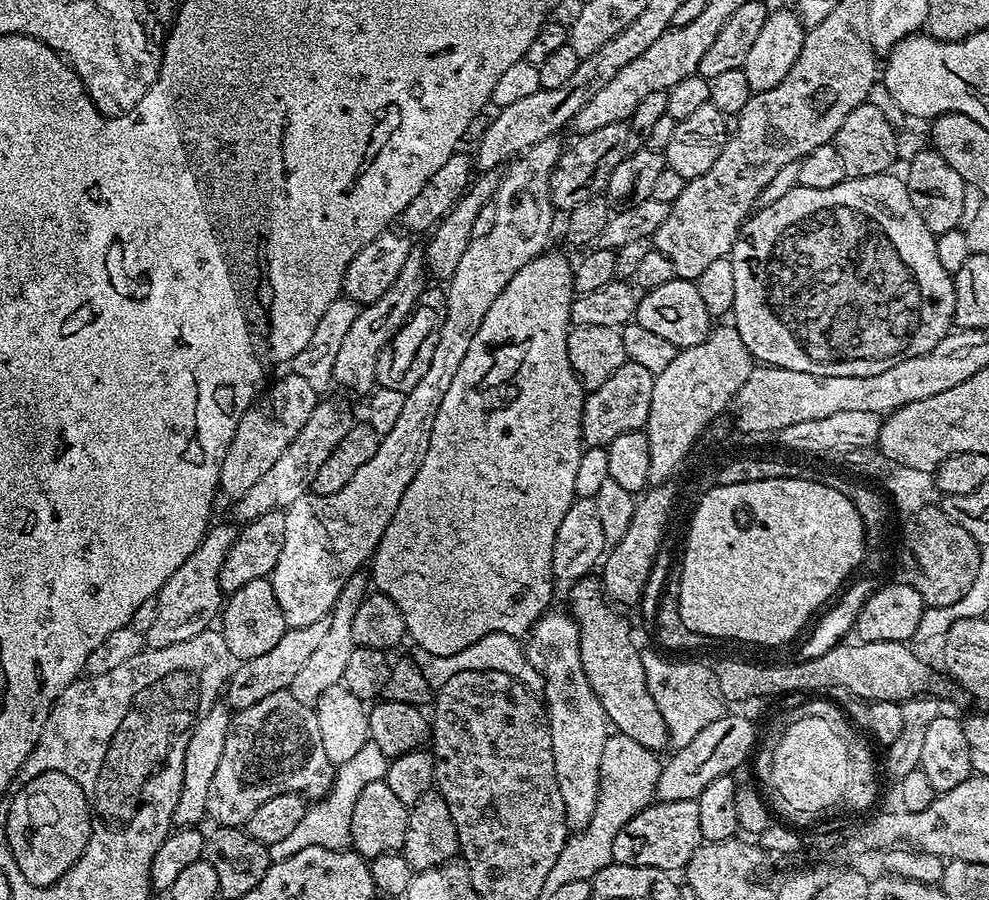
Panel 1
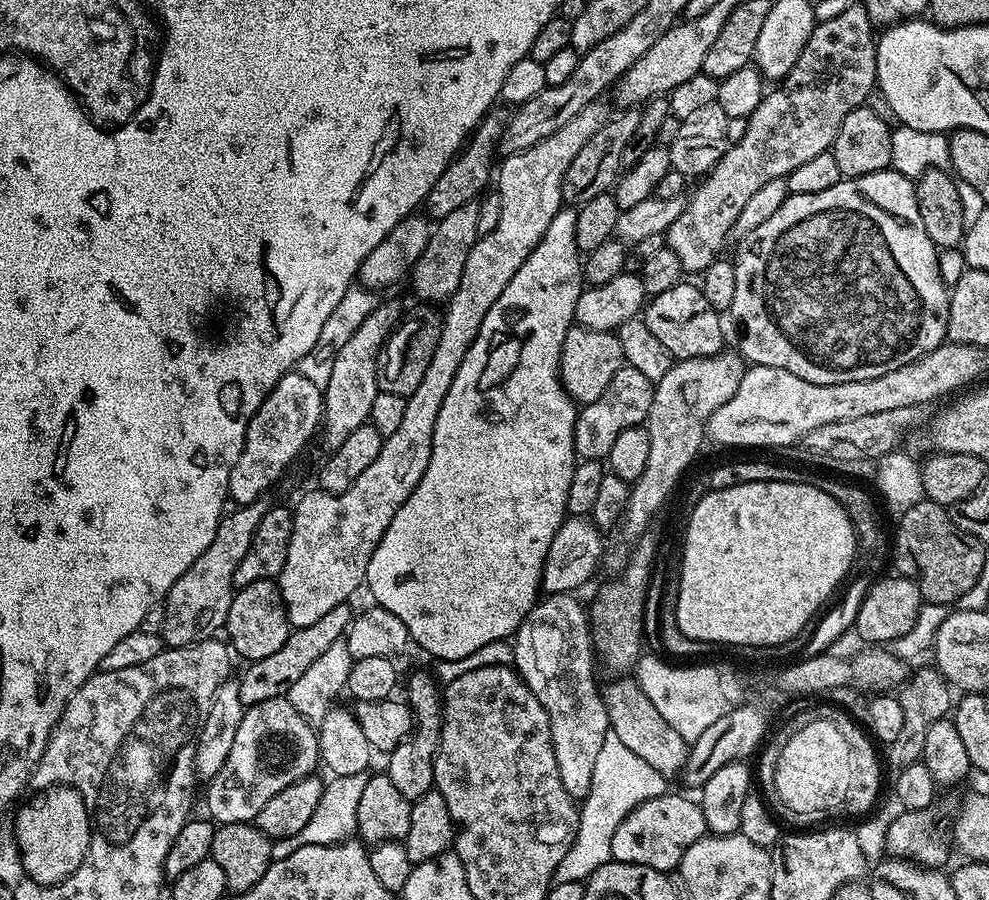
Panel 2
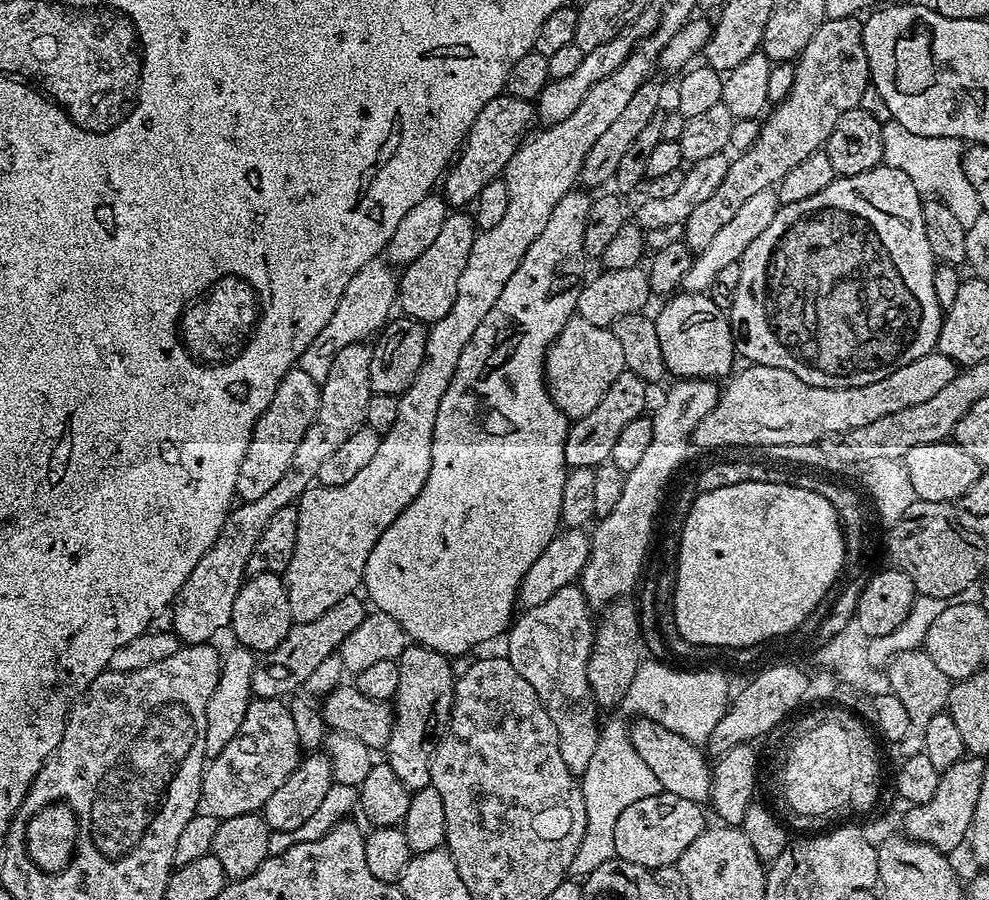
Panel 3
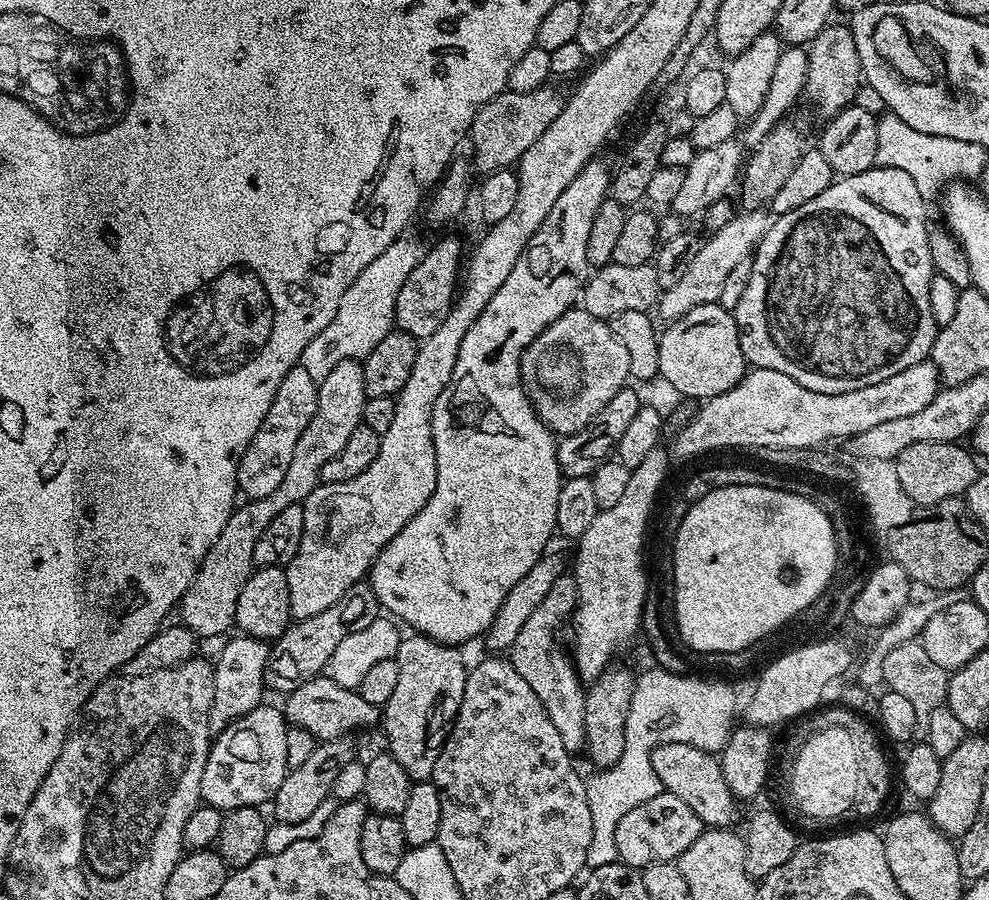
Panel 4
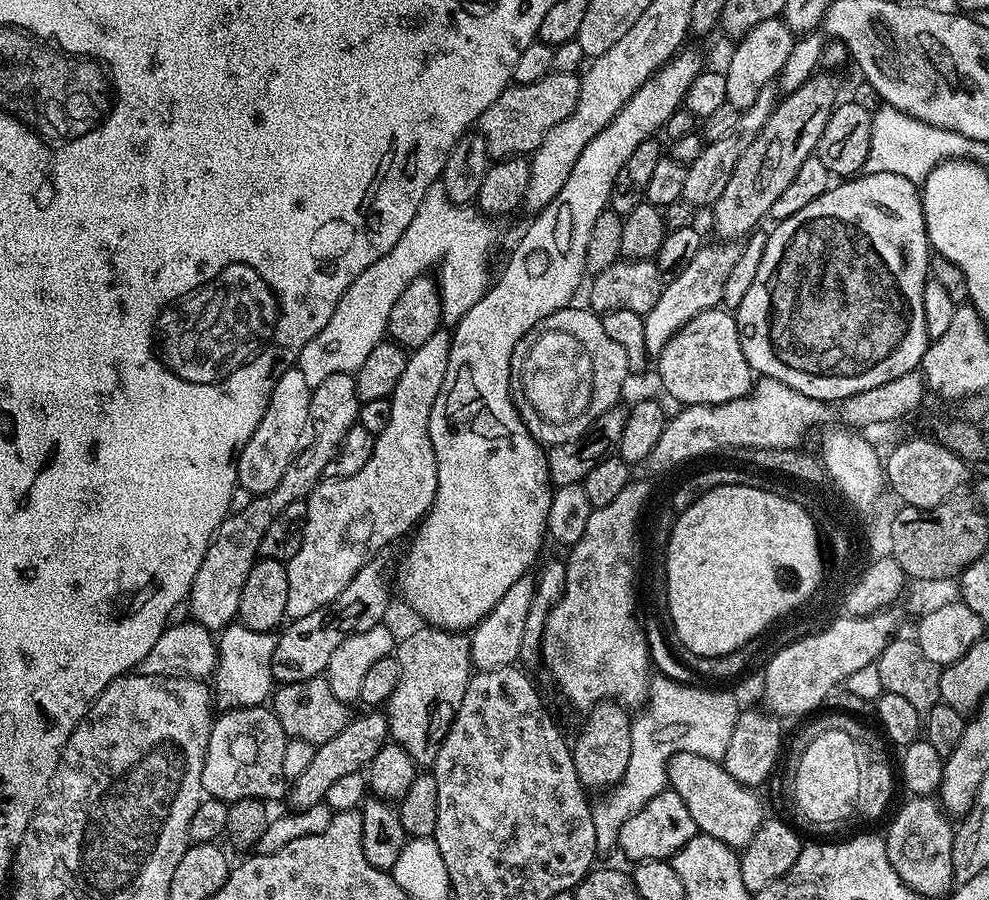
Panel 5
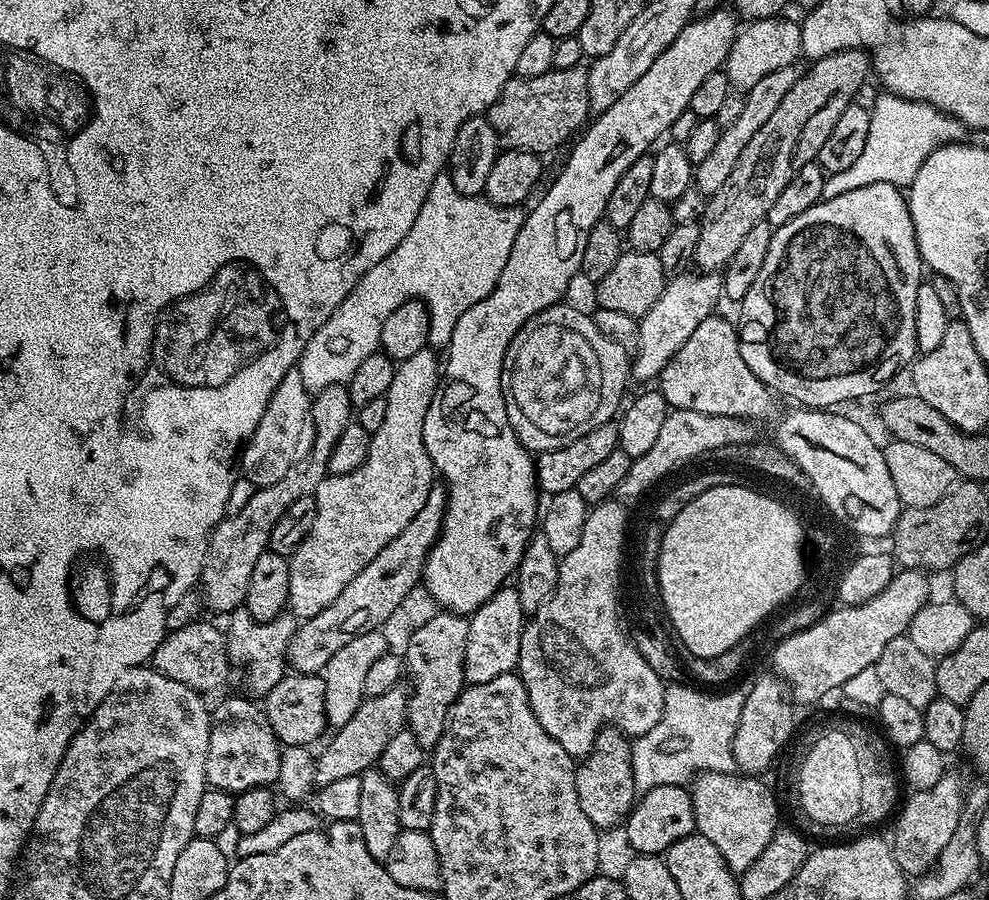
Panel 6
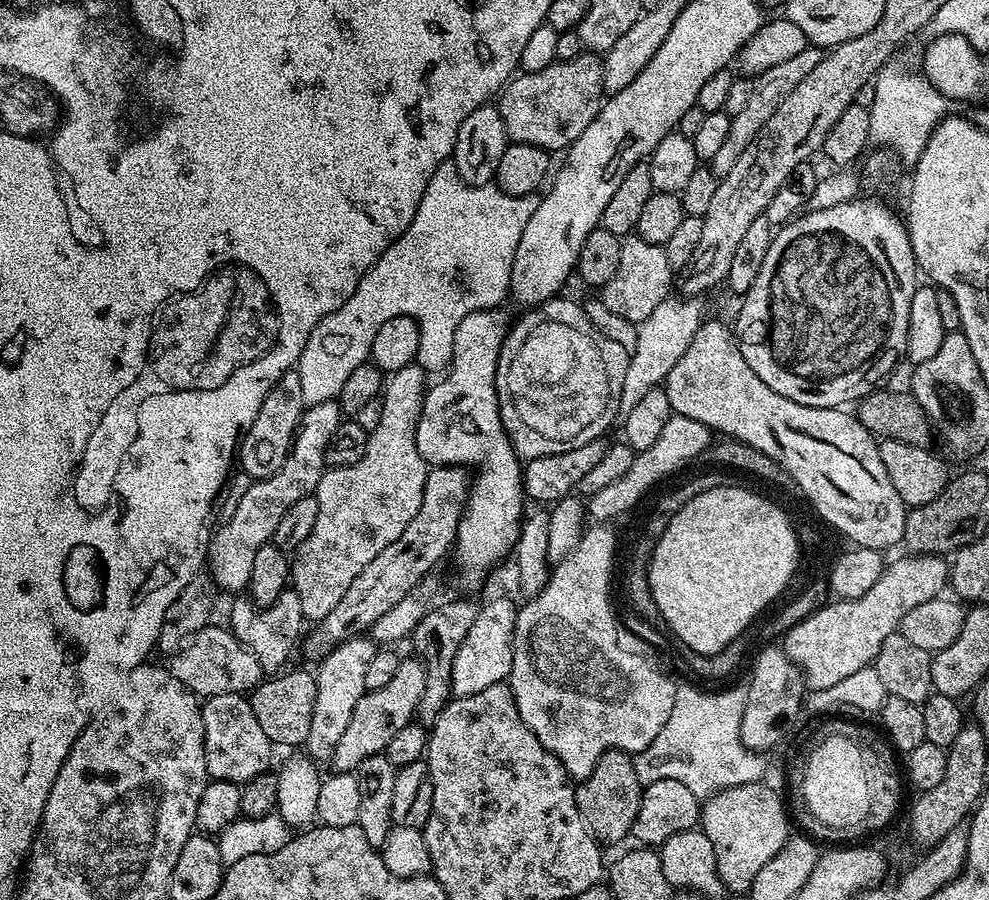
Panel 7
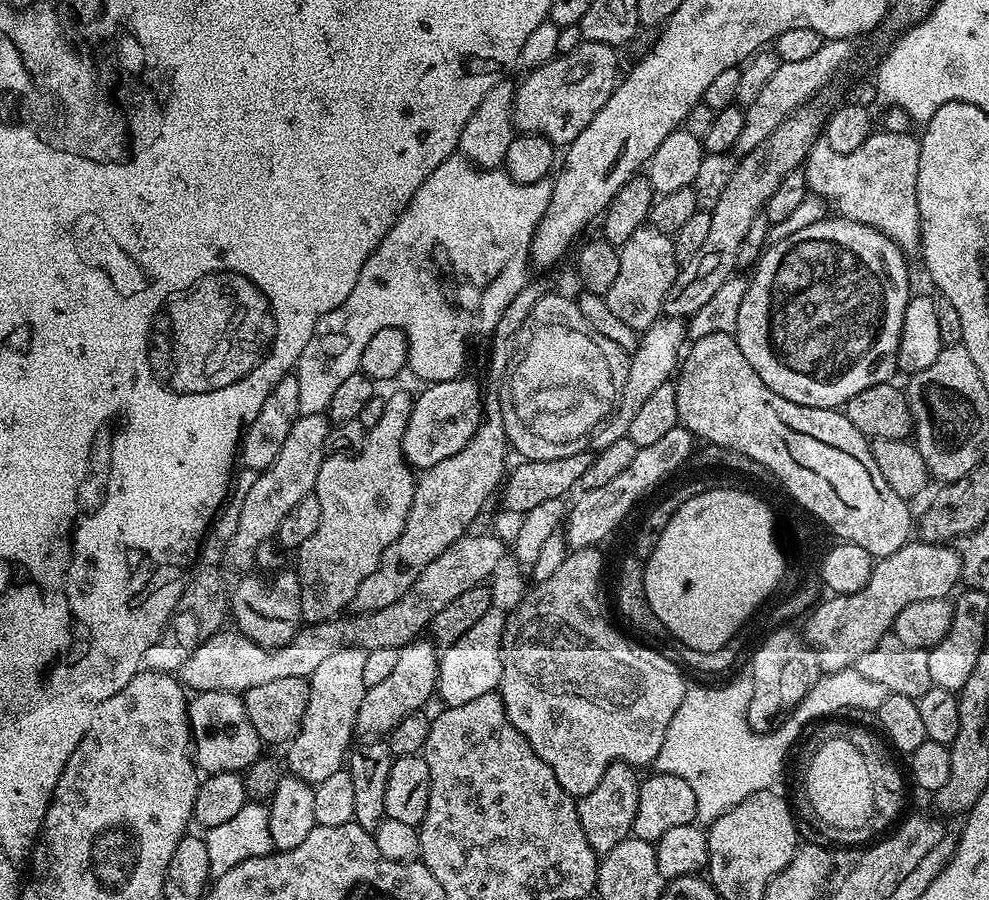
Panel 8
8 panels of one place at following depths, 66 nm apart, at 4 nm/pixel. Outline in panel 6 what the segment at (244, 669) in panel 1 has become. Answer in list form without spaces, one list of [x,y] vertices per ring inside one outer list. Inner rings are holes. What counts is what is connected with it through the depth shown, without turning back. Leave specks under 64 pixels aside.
[[[433,486],[426,498],[426,506],[414,514],[410,526],[390,542],[390,546],[382,546],[378,550],[378,558],[322,610],[322,614],[314,614],[314,618],[303,621],[297,627],[294,638],[290,638],[287,667],[293,673],[323,673],[324,668],[350,642],[350,638],[361,636],[367,632],[383,629],[384,623],[400,608],[400,603],[421,583],[424,574],[424,563],[444,525],[444,514],[448,511],[448,493],[443,487]]]

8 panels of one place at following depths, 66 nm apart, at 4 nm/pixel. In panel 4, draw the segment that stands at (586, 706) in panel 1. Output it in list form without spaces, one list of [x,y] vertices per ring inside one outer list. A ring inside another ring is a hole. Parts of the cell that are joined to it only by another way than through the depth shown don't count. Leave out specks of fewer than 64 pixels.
[[[565,574],[550,586],[550,592],[538,605],[538,610],[526,618],[526,626],[518,630],[518,638],[514,638],[510,649],[510,662],[522,678],[526,678],[530,690],[538,694],[538,702],[546,706],[546,714],[550,714],[550,722],[554,722],[554,730],[562,734],[562,746],[576,754],[584,748],[586,738],[586,695],[575,667],[556,649],[556,631],[560,623],[567,621],[576,611],[576,582],[571,575]]]

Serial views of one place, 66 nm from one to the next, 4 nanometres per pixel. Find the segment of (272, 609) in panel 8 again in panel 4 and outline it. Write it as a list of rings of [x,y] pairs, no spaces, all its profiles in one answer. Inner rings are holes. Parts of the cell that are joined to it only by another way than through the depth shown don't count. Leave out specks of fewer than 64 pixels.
[[[229,635],[223,641],[225,644],[214,659],[214,702],[210,702],[208,715],[208,731],[212,734],[231,728],[235,720],[241,720],[243,716],[250,714],[250,710],[260,707],[266,695],[264,675],[269,645],[253,636],[235,635]]]

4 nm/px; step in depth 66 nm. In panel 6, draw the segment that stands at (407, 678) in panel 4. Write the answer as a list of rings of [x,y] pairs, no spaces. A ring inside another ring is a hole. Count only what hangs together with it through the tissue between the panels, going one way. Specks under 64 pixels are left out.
[[[437,611],[437,616],[429,618],[425,624],[420,624],[412,632],[408,640],[408,649],[402,652],[402,659],[406,669],[407,679],[412,679],[408,694],[408,718],[406,721],[407,731],[418,738],[418,742],[425,750],[435,748],[436,743],[442,738],[446,730],[446,722],[454,702],[466,687],[464,678],[464,659],[466,658],[466,634],[470,634],[468,617],[460,616],[456,612]]]

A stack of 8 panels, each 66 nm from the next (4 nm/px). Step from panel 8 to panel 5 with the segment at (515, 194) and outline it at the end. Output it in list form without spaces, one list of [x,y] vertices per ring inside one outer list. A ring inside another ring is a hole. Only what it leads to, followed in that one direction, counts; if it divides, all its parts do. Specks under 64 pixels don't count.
[[[443,183],[433,184],[432,189],[426,194],[426,198],[422,198],[422,202],[418,206],[418,214],[414,214],[410,226],[406,226],[406,234],[402,234],[402,238],[398,238],[394,250],[390,250],[390,254],[378,258],[378,262],[374,262],[374,266],[362,270],[362,274],[358,274],[358,278],[354,278],[354,282],[348,287],[350,300],[360,304],[352,312],[357,324],[352,328],[352,320],[348,317],[347,312],[349,301],[340,300],[334,314],[330,314],[330,322],[326,322],[326,326],[322,326],[322,330],[318,330],[318,334],[314,338],[310,338],[310,342],[306,342],[306,346],[300,351],[298,366],[309,386],[312,389],[317,388],[326,378],[330,378],[330,374],[355,373],[356,369],[362,366],[362,362],[366,362],[366,354],[370,354],[373,344],[380,343],[381,333],[385,331],[390,318],[390,306],[394,306],[394,302],[398,302],[398,294],[402,294],[402,290],[406,290],[406,286],[410,286],[410,282],[414,282],[414,278],[432,270],[428,268],[434,267],[435,264],[440,264],[438,283],[443,323],[448,326],[456,325],[466,314],[466,310],[470,310],[470,306],[474,306],[474,302],[483,298],[484,293],[490,287],[488,255],[496,248],[496,228],[492,224],[495,223],[475,207],[454,203],[446,194]]]

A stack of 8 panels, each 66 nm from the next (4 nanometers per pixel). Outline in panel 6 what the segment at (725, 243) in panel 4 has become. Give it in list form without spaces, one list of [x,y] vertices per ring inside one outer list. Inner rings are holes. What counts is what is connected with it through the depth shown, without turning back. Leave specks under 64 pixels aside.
[[[700,272],[671,277],[665,283],[662,294],[644,316],[639,317],[638,350],[630,360],[630,376],[633,381],[652,380],[659,377],[660,371],[682,350],[686,338],[702,326],[707,316],[717,311],[716,303],[721,303],[724,294],[724,278],[720,272]]]

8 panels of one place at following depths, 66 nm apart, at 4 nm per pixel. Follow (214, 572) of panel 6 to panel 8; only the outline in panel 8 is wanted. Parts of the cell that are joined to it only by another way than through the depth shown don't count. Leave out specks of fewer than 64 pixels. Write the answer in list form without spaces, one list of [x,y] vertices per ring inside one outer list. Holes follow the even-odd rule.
[[[324,412],[306,414],[305,416],[299,415],[290,426],[290,434],[286,434],[286,442],[282,442],[282,450],[278,453],[278,458],[274,458],[270,467],[259,473],[257,481],[254,482],[254,486],[250,488],[249,494],[245,496],[245,501],[242,502],[237,528],[233,530],[232,536],[226,540],[228,560],[234,567],[244,568],[240,570],[251,569],[256,563],[258,546],[262,546],[262,542],[275,537],[278,526],[282,526],[282,518],[286,518],[286,514],[290,514],[290,510],[294,510],[294,506],[298,506],[298,502],[302,502],[302,498],[315,493],[318,470],[326,458],[329,427],[330,421]]]

